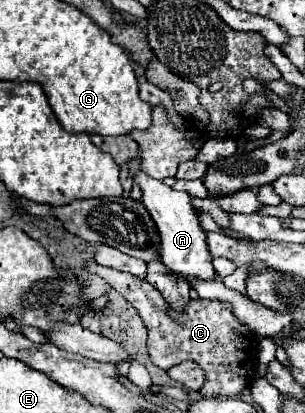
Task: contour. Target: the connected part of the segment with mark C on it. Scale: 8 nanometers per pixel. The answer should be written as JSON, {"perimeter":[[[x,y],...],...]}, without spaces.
{"perimeter":[[[92,259],[84,263],[84,269],[90,273],[100,275],[112,289],[116,289],[120,295],[124,295],[138,315],[142,317],[146,329],[148,329],[148,353],[154,365],[162,369],[170,369],[186,359],[196,361],[204,373],[206,373],[206,383],[200,389],[204,397],[208,395],[238,395],[250,383],[254,381],[256,373],[256,351],[258,351],[258,339],[248,331],[236,317],[230,313],[230,307],[220,301],[204,301],[204,299],[194,299],[188,303],[184,315],[178,321],[168,319],[166,315],[166,303],[164,297],[148,283],[136,279],[136,275],[128,275],[126,271],[116,271],[104,265],[96,265]]]}

